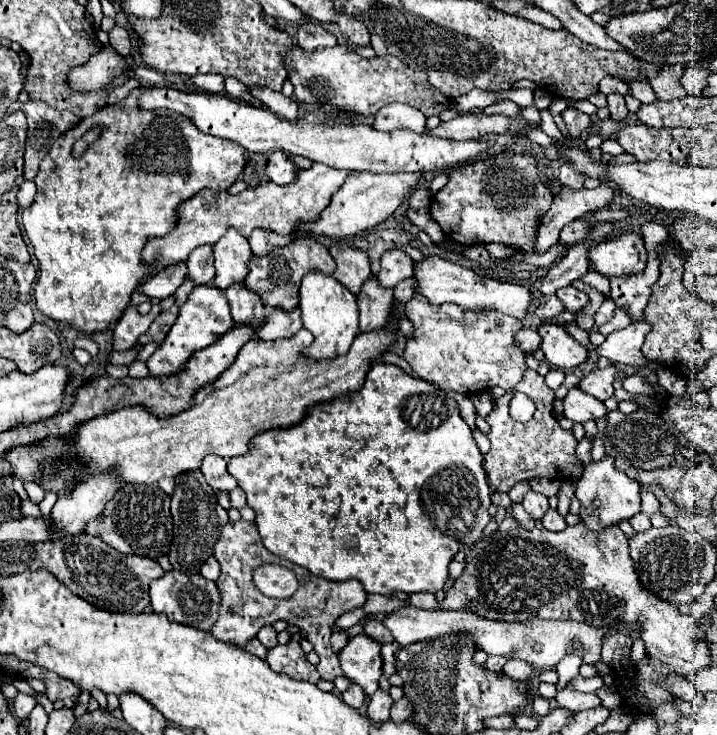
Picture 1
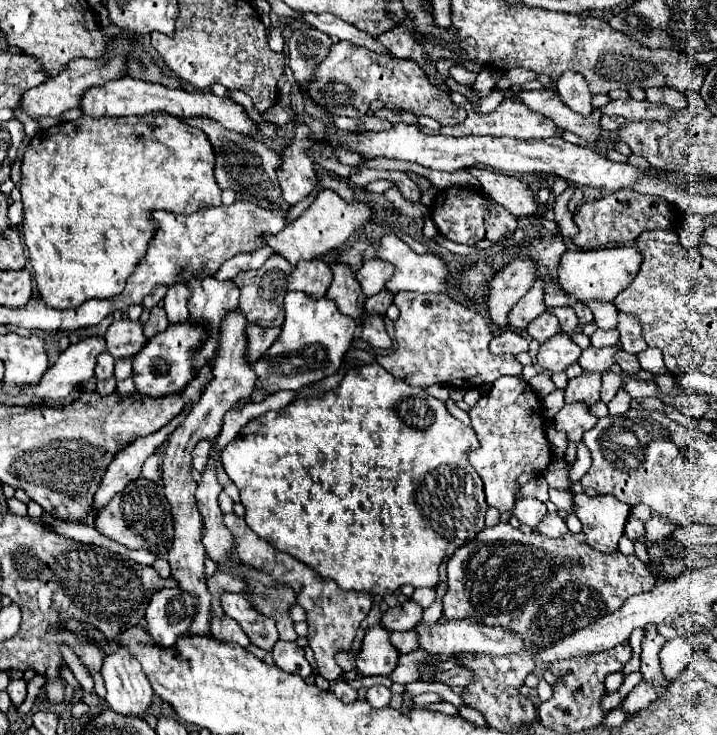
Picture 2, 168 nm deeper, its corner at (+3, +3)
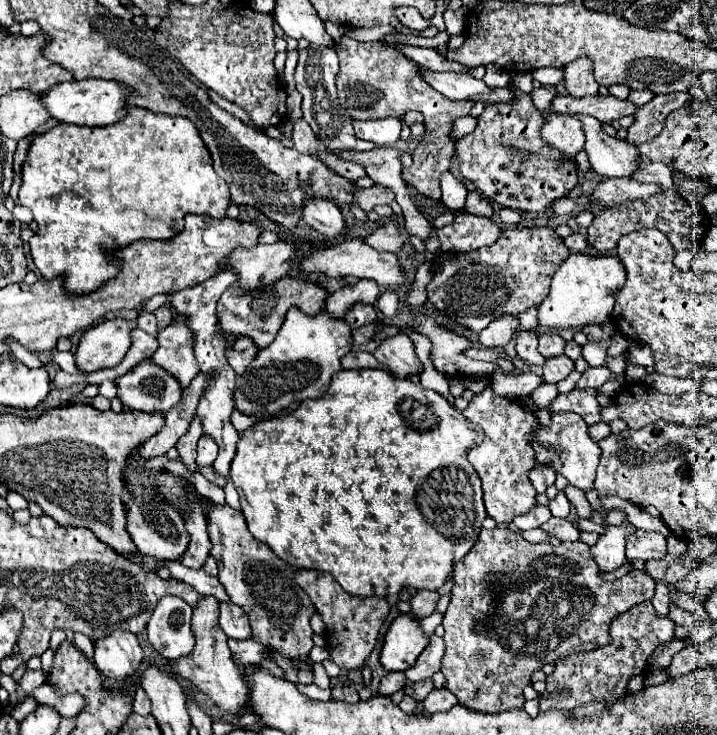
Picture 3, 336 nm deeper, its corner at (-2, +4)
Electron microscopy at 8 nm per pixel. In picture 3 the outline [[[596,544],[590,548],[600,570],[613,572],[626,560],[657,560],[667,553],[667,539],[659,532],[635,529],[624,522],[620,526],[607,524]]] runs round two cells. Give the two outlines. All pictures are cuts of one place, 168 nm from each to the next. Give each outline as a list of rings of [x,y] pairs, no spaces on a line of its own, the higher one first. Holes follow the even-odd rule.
[[[624,522],[620,526],[607,524],[603,533],[600,533],[598,542],[590,548],[593,560],[600,570],[613,572],[616,568],[625,564],[627,556],[625,553],[625,544],[627,536],[635,531],[635,526]]]
[[[635,529],[627,536],[625,553],[629,560],[657,560],[667,553],[667,539],[659,532]]]

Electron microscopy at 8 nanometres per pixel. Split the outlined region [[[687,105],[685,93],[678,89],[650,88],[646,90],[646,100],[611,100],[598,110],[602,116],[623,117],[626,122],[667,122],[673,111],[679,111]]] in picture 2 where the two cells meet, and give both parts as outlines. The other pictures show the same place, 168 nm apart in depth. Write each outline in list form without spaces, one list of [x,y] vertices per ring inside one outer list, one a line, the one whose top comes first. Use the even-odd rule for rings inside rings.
[[[670,88],[647,89],[646,101],[654,105],[663,105],[664,108],[673,111],[679,111],[688,105],[685,93]]]
[[[633,98],[625,100],[611,100],[598,109],[602,116],[623,117],[626,122],[659,121],[667,122],[673,115],[673,110],[663,105],[654,105],[646,100]]]

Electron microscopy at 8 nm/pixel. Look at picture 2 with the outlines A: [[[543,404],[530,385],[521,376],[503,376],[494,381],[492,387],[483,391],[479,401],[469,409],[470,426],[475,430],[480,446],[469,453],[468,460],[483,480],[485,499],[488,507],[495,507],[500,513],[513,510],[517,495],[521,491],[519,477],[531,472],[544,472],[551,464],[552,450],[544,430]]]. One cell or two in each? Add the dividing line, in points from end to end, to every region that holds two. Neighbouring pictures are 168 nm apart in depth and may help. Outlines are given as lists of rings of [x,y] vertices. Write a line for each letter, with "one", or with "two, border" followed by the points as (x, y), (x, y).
A: one

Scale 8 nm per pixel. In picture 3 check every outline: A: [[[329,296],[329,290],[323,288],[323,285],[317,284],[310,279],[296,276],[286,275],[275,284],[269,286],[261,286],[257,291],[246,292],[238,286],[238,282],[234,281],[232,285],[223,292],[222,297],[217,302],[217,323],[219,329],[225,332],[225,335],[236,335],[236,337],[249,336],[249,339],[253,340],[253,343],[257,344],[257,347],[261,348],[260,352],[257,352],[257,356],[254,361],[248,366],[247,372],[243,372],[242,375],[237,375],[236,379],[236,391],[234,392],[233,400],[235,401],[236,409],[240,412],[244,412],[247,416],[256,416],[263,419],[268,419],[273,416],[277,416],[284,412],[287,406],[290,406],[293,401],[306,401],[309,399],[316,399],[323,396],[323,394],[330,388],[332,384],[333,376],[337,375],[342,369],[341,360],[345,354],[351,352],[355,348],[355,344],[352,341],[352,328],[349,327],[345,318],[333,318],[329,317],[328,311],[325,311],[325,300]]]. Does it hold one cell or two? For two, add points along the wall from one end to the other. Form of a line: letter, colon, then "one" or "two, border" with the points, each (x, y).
A: two, border (324, 309), (310, 315), (297, 306), (291, 306), (285, 312), (273, 339), (261, 349)

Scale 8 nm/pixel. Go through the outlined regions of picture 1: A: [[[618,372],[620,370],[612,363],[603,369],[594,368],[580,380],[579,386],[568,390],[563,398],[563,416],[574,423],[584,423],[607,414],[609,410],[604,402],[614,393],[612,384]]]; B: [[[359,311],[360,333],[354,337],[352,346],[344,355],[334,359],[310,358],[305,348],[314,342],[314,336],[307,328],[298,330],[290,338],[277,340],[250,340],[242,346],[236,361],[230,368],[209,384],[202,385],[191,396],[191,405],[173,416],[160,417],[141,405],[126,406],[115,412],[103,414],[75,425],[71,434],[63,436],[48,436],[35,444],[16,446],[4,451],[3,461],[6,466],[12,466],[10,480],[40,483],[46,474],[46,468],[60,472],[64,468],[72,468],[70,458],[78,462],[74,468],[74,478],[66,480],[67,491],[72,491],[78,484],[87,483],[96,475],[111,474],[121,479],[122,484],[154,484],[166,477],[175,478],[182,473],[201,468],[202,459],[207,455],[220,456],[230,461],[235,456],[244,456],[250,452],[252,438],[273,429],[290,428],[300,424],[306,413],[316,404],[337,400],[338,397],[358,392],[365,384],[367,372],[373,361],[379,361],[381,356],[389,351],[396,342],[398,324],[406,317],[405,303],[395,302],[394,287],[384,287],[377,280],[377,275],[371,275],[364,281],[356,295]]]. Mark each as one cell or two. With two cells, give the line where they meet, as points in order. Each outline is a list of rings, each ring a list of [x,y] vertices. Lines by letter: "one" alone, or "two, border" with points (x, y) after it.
A: two, border (578, 387), (591, 394), (603, 402)
B: two, border (394, 301), (386, 323), (376, 329), (360, 331)

